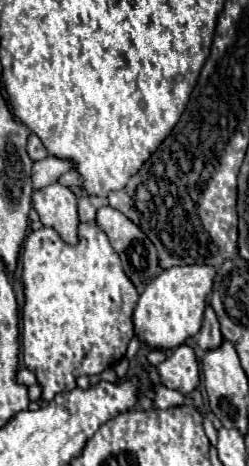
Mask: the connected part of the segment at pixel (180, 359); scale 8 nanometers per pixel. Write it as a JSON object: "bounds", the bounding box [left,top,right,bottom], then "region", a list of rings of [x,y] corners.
{"bounds":[157,345,199,395],"region":[[[179,345],[173,353],[157,365],[161,383],[169,389],[189,395],[199,385],[199,363],[189,345]]]}

